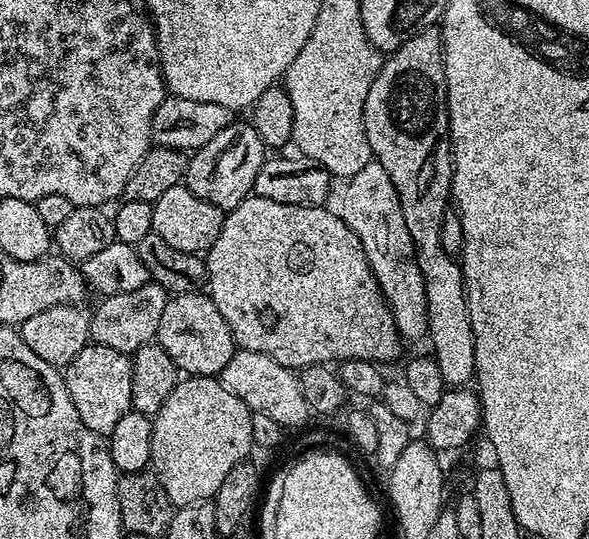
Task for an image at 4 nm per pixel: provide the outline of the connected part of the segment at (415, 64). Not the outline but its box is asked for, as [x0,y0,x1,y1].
[364,25,474,388]

